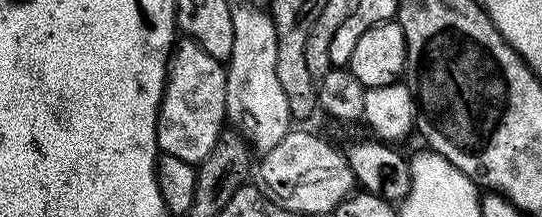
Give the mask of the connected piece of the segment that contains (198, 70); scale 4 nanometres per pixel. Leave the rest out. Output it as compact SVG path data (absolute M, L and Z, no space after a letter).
M188 40L176 43L169 56L169 68L165 71L165 91L157 117L157 149L161 154L175 156L178 160L199 164L215 148L221 131L226 125L225 101L227 100L226 67L219 60L207 56L199 44Z

